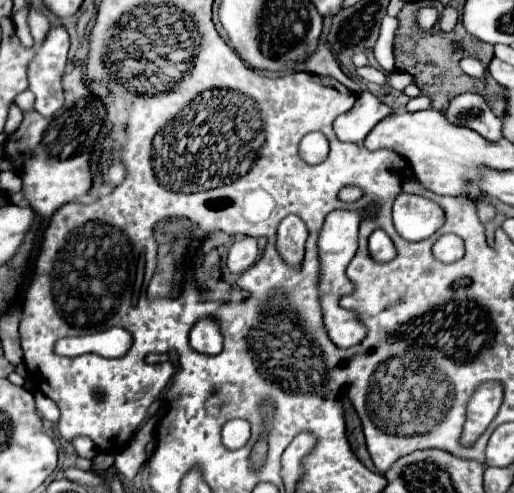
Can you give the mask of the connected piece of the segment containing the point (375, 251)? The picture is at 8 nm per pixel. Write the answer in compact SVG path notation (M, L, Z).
M375 230L369 236L369 252L377 262L389 262L395 256L395 246L385 230Z

